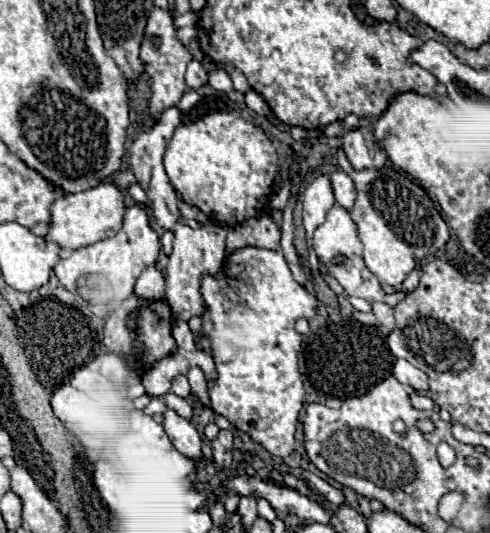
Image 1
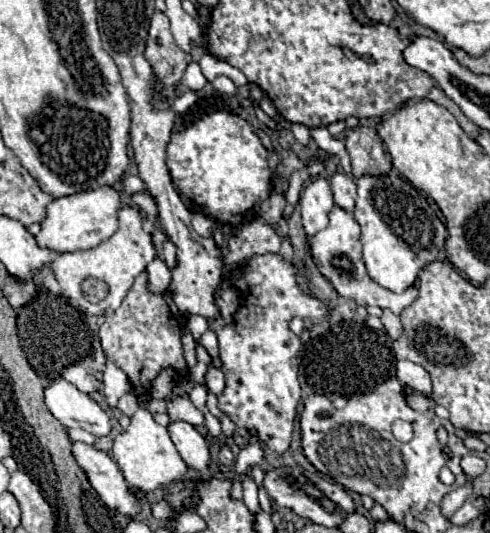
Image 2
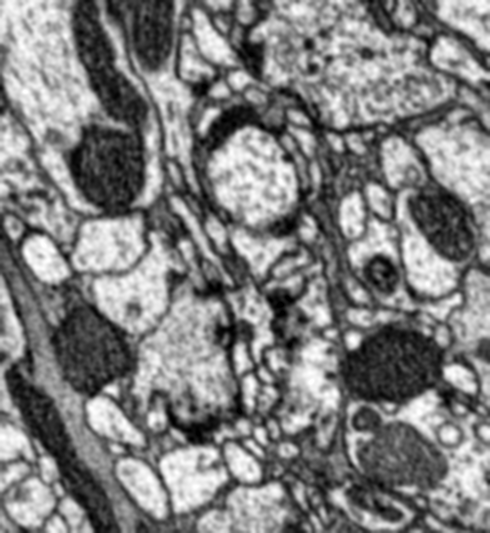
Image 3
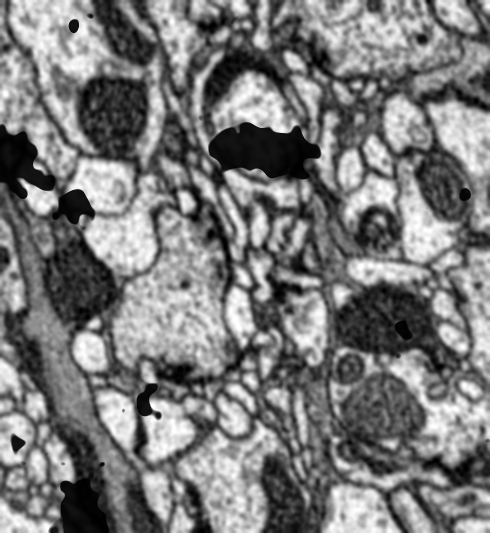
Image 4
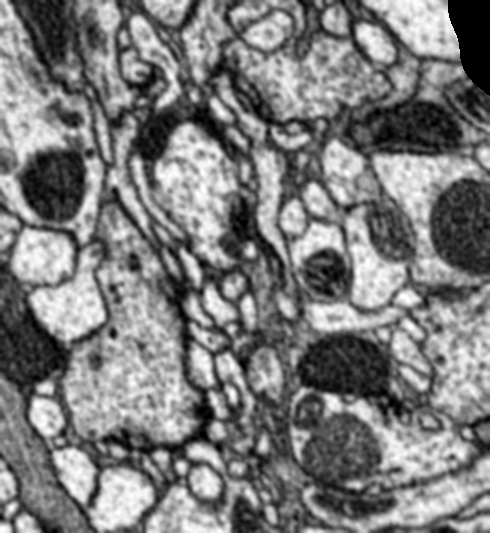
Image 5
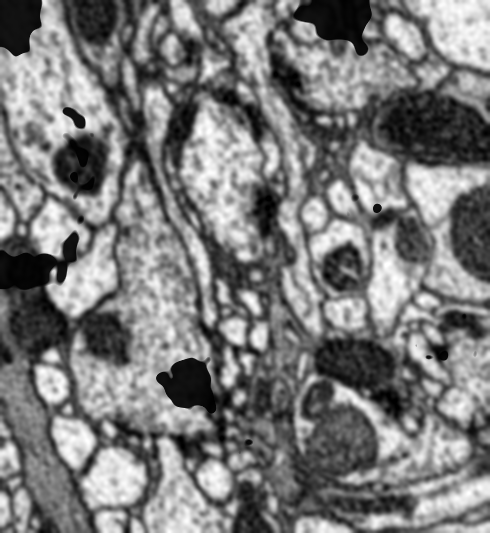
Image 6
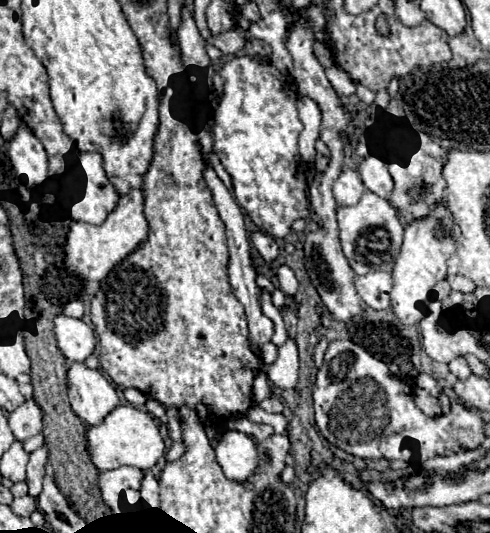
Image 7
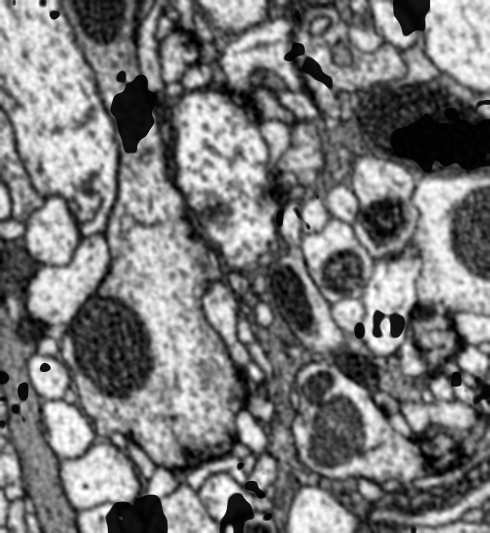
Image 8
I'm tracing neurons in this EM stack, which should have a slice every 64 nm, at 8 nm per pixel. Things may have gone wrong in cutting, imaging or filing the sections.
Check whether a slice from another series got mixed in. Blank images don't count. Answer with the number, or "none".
none

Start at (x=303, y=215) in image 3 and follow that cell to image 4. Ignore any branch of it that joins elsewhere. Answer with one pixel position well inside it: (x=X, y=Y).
(x=306, y=187)

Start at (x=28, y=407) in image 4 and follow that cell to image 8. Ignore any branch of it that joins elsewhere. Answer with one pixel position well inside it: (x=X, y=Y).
(x=7, y=470)

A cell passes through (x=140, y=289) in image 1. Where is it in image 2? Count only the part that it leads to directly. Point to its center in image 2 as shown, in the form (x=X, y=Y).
(x=160, y=276)

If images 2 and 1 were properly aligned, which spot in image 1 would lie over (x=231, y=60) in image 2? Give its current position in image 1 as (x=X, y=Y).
(x=231, y=60)

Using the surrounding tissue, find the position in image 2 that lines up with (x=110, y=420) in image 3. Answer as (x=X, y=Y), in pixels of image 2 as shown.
(x=65, y=401)

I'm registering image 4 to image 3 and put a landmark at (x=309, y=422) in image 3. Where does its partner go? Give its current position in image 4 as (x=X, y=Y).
(x=296, y=372)

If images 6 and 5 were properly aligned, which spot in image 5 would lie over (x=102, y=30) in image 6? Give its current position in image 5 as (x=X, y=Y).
(x=66, y=55)

